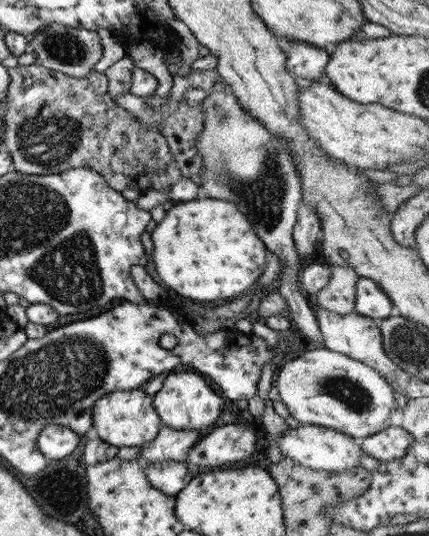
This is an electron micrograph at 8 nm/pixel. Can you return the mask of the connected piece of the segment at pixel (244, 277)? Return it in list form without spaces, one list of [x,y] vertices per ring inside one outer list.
[[[194,199],[167,208],[171,210],[151,232],[151,264],[161,284],[189,300],[213,302],[235,298],[257,282],[266,264],[265,246],[231,202]]]

